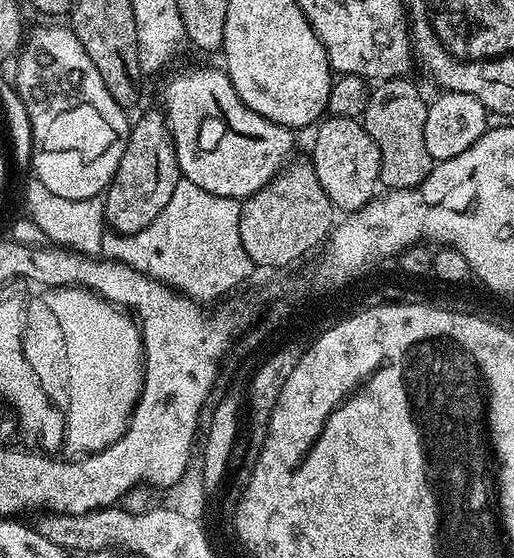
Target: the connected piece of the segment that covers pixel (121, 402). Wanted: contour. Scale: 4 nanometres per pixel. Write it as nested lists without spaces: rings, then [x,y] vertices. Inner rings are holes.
[[[53,285],[45,288],[43,297],[31,305],[30,314],[23,320],[23,353],[34,373],[40,377],[41,387],[53,391],[53,398],[66,405],[66,411],[87,409],[83,417],[79,417],[79,413],[71,417],[71,413],[66,412],[66,422],[75,421],[75,425],[67,424],[67,435],[70,435],[71,429],[75,429],[75,433],[95,433],[95,425],[103,425],[103,421],[111,421],[111,417],[133,417],[139,397],[143,394],[140,322],[122,304],[114,305],[103,297],[106,296],[77,285]]]

